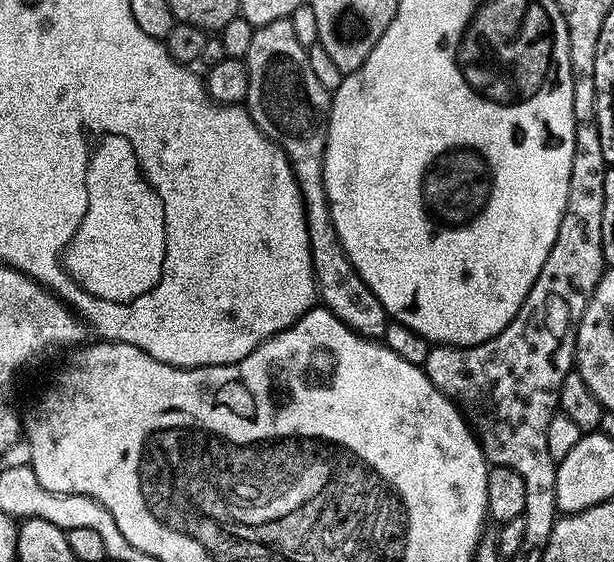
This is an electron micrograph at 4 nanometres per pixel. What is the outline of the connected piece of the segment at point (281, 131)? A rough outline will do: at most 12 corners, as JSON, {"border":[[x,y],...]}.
{"border":[[291,19],[253,28],[248,114],[300,188],[319,300],[358,335],[389,315],[324,186],[332,98]]}

